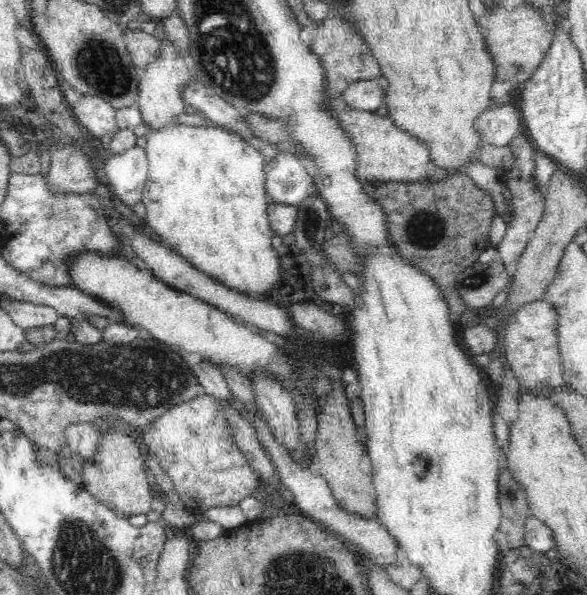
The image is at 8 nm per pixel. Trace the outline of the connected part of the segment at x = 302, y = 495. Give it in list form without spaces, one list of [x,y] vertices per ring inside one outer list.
[[[257,414],[255,418],[249,417],[249,420],[251,420],[251,424],[255,427],[255,433],[257,433],[259,443],[261,443],[261,446],[265,447],[265,451],[267,451],[271,463],[275,465],[275,469],[277,469],[277,473],[279,473],[282,484],[291,491],[295,506],[297,506],[303,514],[306,514],[305,516],[316,523],[322,524],[326,529],[342,538],[353,548],[362,548],[362,550],[368,553],[370,558],[373,558],[377,564],[383,567],[387,567],[387,565],[395,562],[395,560],[401,565],[409,563],[398,548],[397,541],[390,536],[385,526],[383,526],[383,523],[379,521],[377,515],[371,519],[363,519],[363,516],[351,514],[344,508],[341,508],[333,498],[326,478],[323,478],[321,475],[315,476],[308,468],[299,466],[299,463],[294,458],[291,458],[289,451],[275,440],[275,437],[271,434],[270,428],[267,426],[262,415]]]

